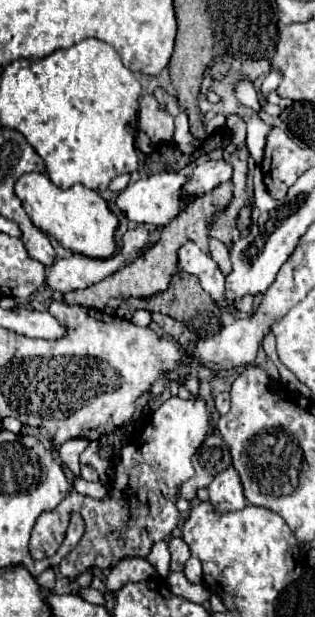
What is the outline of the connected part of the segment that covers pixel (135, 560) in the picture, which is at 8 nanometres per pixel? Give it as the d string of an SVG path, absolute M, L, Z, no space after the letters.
M124 557L118 565L112 567L106 587L110 591L118 591L128 581L146 581L156 573L156 569L142 557Z

